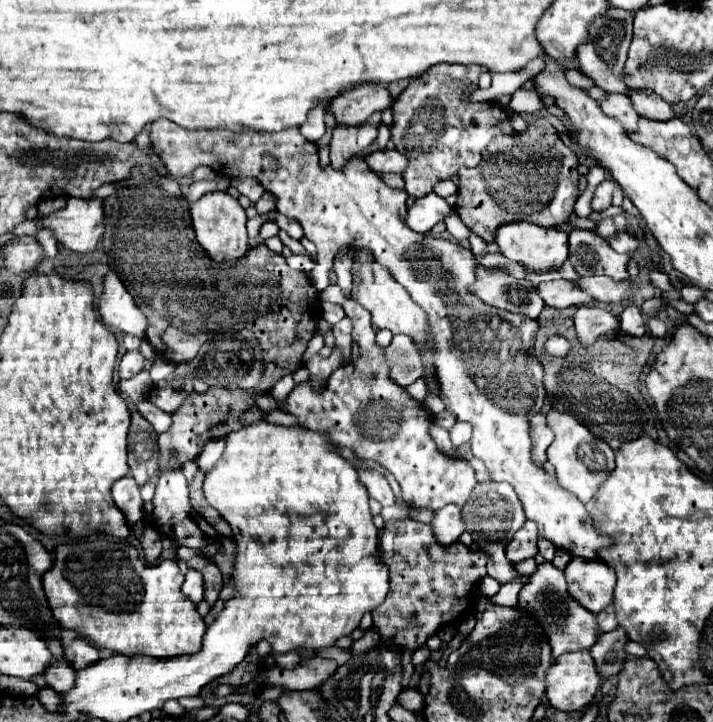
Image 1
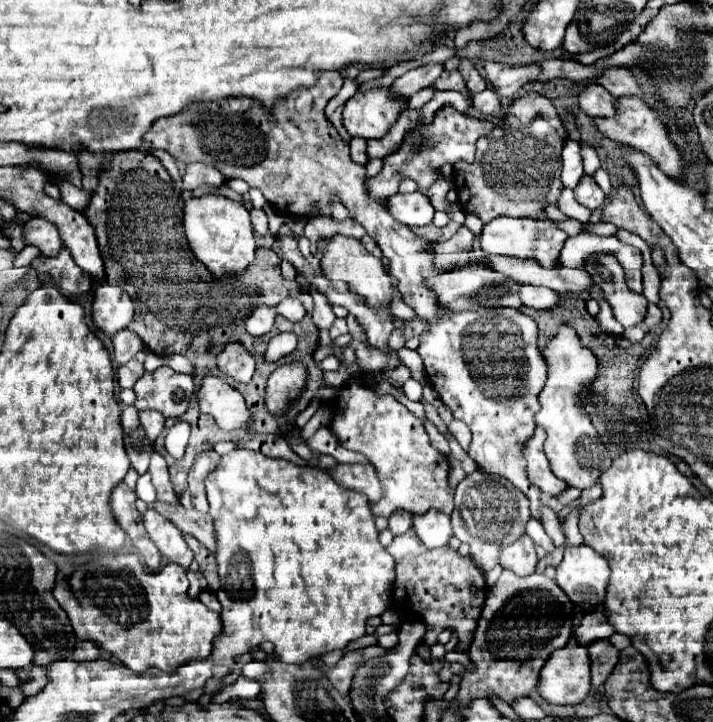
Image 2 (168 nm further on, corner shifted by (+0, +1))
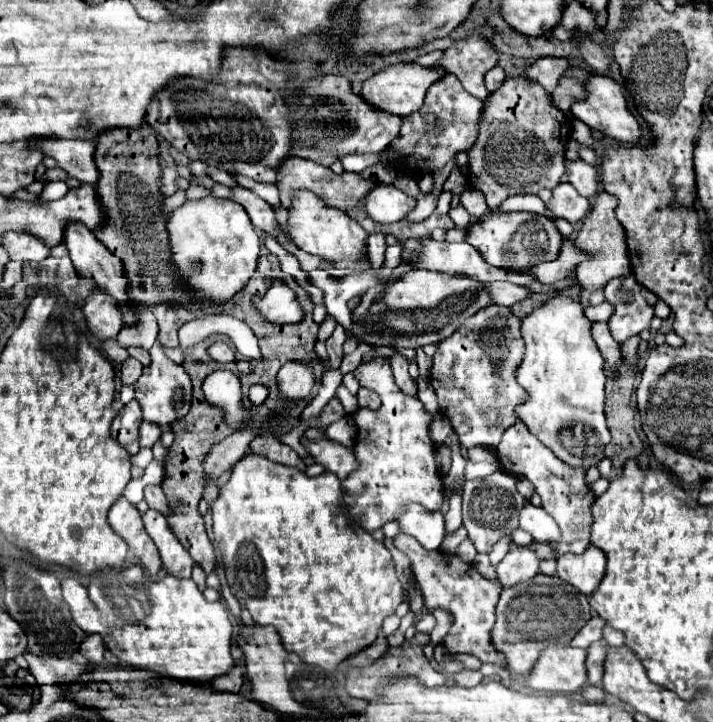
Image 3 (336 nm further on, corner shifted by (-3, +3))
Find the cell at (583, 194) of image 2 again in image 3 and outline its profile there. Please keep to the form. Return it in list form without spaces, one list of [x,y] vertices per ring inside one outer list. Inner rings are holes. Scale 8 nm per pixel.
[[[575,159],[565,161],[565,169],[569,171],[569,183],[583,195],[583,197],[595,197],[599,193],[599,173],[593,165]]]

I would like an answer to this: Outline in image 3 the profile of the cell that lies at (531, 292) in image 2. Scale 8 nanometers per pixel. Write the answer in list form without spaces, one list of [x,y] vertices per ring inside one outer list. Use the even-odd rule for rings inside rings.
[[[493,281],[493,283],[483,283],[491,301],[495,305],[503,305],[503,307],[511,307],[513,303],[521,301],[525,295],[529,295],[529,291],[521,285],[515,283],[507,283],[507,281]]]

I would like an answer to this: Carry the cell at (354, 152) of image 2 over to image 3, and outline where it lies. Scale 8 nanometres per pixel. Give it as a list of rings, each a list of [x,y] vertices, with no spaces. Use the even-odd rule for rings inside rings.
[[[345,155],[341,157],[341,165],[349,173],[361,173],[363,169],[379,163],[379,155]]]

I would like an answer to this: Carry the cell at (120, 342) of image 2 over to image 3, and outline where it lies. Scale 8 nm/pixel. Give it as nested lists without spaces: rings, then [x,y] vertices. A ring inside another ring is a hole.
[[[117,339],[105,341],[105,343],[103,343],[103,351],[105,351],[105,355],[109,357],[111,363],[123,363],[123,361],[129,357],[127,349],[123,349],[123,347],[117,345]]]

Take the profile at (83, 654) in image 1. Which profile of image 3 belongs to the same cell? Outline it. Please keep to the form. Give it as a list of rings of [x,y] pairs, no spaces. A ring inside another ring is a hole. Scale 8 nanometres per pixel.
[[[87,635],[87,639],[81,643],[81,655],[91,665],[101,665],[103,663],[103,653],[105,653],[105,645],[103,645],[101,635]]]

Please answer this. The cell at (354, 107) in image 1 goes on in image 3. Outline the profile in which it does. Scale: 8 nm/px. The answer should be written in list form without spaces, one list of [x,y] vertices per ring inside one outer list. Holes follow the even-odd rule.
[[[469,35],[449,49],[435,67],[443,67],[459,77],[465,91],[485,101],[489,91],[485,89],[483,77],[489,69],[499,65],[499,55],[483,35]]]

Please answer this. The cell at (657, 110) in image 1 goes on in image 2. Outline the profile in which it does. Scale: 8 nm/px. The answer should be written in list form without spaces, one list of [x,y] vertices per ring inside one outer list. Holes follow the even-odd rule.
[[[608,69],[608,73],[604,73],[604,77],[600,77],[598,83],[606,87],[614,97],[624,97],[624,95],[640,97],[636,77],[628,69]]]

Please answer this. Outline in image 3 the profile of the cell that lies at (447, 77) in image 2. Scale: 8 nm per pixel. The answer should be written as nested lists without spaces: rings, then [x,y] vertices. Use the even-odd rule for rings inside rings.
[[[451,73],[445,75],[427,93],[423,109],[417,111],[415,115],[403,117],[401,131],[395,137],[395,143],[391,143],[391,149],[401,153],[399,155],[399,167],[407,173],[417,173],[417,171],[435,173],[435,171],[443,169],[445,163],[449,159],[453,159],[457,153],[469,151],[475,145],[475,139],[479,133],[481,109],[483,109],[481,99],[475,99],[473,95],[469,95],[463,89],[463,85],[459,83],[459,79],[455,79],[455,75],[451,75]],[[427,113],[433,113],[441,121],[439,135],[423,135],[423,115],[427,115]]]

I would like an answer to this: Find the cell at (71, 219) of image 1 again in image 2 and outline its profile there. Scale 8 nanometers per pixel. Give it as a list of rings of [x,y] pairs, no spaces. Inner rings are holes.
[[[34,217],[24,225],[24,237],[28,245],[36,245],[46,257],[56,257],[64,245],[58,227],[42,217]]]

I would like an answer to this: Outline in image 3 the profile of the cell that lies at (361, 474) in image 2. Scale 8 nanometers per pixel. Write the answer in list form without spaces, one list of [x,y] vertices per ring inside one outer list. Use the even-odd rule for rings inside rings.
[[[319,437],[315,441],[303,439],[303,445],[309,449],[309,455],[317,459],[327,471],[335,473],[341,481],[355,469],[355,457],[349,447],[343,447],[341,443],[335,443],[327,437]]]

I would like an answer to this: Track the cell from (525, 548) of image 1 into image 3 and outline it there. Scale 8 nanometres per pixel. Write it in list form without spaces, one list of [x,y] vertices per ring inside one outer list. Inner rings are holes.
[[[513,547],[495,571],[503,587],[513,587],[521,581],[531,581],[539,573],[539,557],[527,547]]]

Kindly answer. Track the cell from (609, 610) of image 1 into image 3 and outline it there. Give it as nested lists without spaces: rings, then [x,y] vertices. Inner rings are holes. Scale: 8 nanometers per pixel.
[[[597,615],[571,639],[571,647],[581,647],[581,649],[587,649],[591,643],[595,643],[595,641],[599,641],[603,635],[601,635],[601,631],[603,631],[603,619],[599,619]]]

